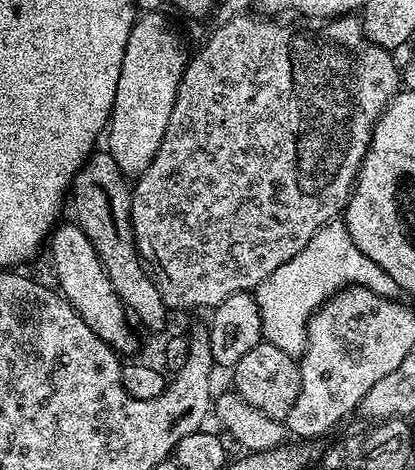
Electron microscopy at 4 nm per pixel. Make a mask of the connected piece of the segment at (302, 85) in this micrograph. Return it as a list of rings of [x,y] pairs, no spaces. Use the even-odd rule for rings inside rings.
[[[341,16],[330,20],[330,28],[324,27],[324,32],[318,32],[322,42],[308,44],[308,42],[300,42],[298,28],[290,24],[288,72],[296,74],[296,94],[298,94],[296,100],[266,98],[266,94],[270,94],[270,92],[274,94],[274,90],[270,90],[270,86],[264,84],[264,78],[252,78],[252,58],[246,58],[246,50],[244,50],[244,56],[226,56],[228,66],[224,66],[224,62],[222,62],[222,68],[212,68],[208,62],[210,58],[204,58],[204,62],[200,64],[198,62],[200,57],[196,53],[187,59],[180,86],[177,88],[173,112],[170,114],[169,123],[166,124],[165,135],[162,136],[161,146],[158,148],[153,162],[135,179],[134,185],[131,187],[130,228],[138,228],[138,236],[134,242],[142,242],[142,248],[138,251],[139,257],[145,263],[153,262],[160,269],[160,275],[156,274],[154,279],[161,299],[169,311],[192,312],[192,304],[199,304],[201,308],[215,308],[219,302],[226,300],[226,296],[230,296],[234,292],[255,291],[256,287],[262,284],[262,280],[266,280],[266,276],[270,276],[270,272],[274,272],[274,268],[282,268],[282,264],[286,264],[291,258],[298,256],[298,252],[302,252],[302,248],[306,248],[306,244],[310,244],[312,237],[324,225],[333,221],[337,216],[343,215],[344,208],[348,204],[348,197],[356,185],[352,170],[359,174],[360,169],[357,168],[356,162],[361,165],[364,163],[360,150],[348,150],[348,138],[352,138],[352,126],[344,126],[344,118],[348,118],[348,110],[352,110],[352,94],[356,94],[356,90],[360,90],[360,94],[368,94],[368,90],[372,90],[372,86],[376,86],[376,90],[380,90],[380,82],[376,82],[376,78],[380,78],[380,74],[372,74],[372,66],[393,66],[397,63],[396,58],[388,62],[388,58],[380,58],[380,54],[376,54],[376,50],[368,50],[368,46],[364,46],[364,42],[360,42],[360,36],[363,33],[365,33],[363,25],[344,26],[344,16]],[[200,68],[206,68],[206,70],[198,76]],[[196,80],[200,80],[200,82],[204,80],[202,84],[208,84],[208,86],[196,88]],[[140,218],[164,218],[164,230],[162,228],[140,228],[142,226]]]

